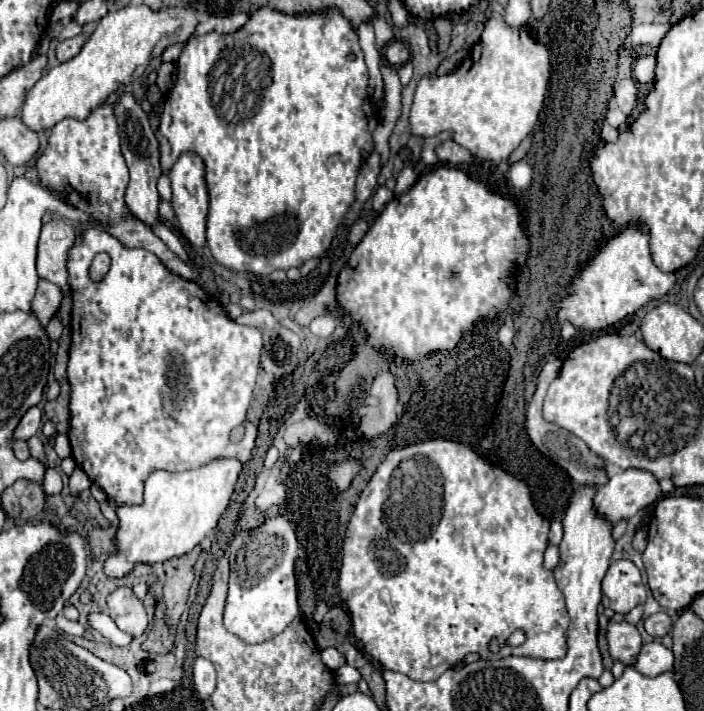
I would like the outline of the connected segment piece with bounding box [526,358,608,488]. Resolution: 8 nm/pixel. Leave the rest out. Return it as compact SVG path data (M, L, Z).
M556 358L556 360L550 360L546 362L546 366L542 368L540 376L538 376L538 384L536 384L536 392L532 396L532 402L528 404L528 410L526 410L526 432L530 436L530 440L534 442L534 446L544 454L544 456L552 456L552 460L556 460L556 464L562 464L564 470L570 472L572 480L576 480L576 484L580 486L604 486L608 482L608 472L606 472L606 462L594 454L578 436L574 436L572 432L556 426L556 424L550 424L542 418L542 400L546 396L546 390L550 386L550 382L558 376L560 372L560 366L562 366L562 360Z

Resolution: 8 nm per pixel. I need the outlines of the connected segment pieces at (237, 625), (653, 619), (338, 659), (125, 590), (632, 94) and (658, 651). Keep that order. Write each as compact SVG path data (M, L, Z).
M284 516L268 518L262 526L234 536L230 542L230 584L224 610L224 626L228 632L248 644L260 644L280 634L298 616L296 558L296 532Z
M656 612L650 618L646 618L644 628L646 628L648 634L652 634L656 638L666 636L670 632L670 628L672 628L672 618L666 612Z
M324 648L324 650L322 650L322 660L324 660L324 664L326 664L328 668L338 670L338 666L344 662L344 656L342 656L336 648Z
M122 586L110 592L106 598L106 604L108 604L108 614L116 620L120 630L124 630L134 638L146 632L146 626L148 626L146 610L128 586Z
M632 78L618 80L614 88L614 103L626 114L630 116L637 104L637 87Z
M650 642L644 644L640 650L640 656L634 664L634 668L644 674L644 676L658 676L664 672L670 672L674 666L674 656L672 650L668 650L660 642Z

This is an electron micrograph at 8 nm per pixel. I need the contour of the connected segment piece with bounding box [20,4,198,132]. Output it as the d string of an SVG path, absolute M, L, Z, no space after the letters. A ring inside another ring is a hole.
M130 4L122 10L108 12L96 30L90 34L80 54L50 68L26 94L20 120L32 132L50 130L62 118L86 120L88 114L106 102L106 98L126 80L136 80L144 74L148 62L160 56L168 46L186 42L198 20L190 8L150 10L146 4Z

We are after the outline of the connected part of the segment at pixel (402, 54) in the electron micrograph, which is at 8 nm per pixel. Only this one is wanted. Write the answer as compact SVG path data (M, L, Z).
M394 40L392 44L388 44L388 46L386 46L386 60L388 60L394 68L402 66L406 60L410 60L408 48L406 48L402 42Z

